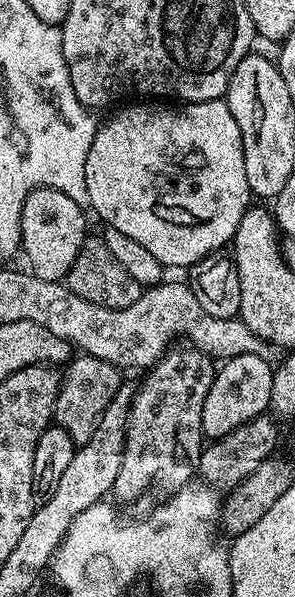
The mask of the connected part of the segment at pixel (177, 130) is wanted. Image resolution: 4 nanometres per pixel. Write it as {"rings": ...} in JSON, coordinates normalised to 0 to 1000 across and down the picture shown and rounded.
{"rings":[[[763,166],[664,168],[620,173],[603,181],[573,181],[563,171],[441,171],[403,184],[390,194],[329,209],[312,245],[292,250],[292,276],[285,278],[288,333],[305,333],[319,355],[349,369],[349,377],[407,385],[407,392],[434,392],[458,405],[475,405],[566,451],[641,451],[644,444],[698,429],[736,424],[783,407],[800,392],[800,379],[814,379],[814,365],[827,365],[834,350],[851,347],[854,323],[841,312],[841,298],[827,293],[827,245],[814,231],[814,211],[800,211],[800,198],[786,198],[786,184],[773,184]]]}

